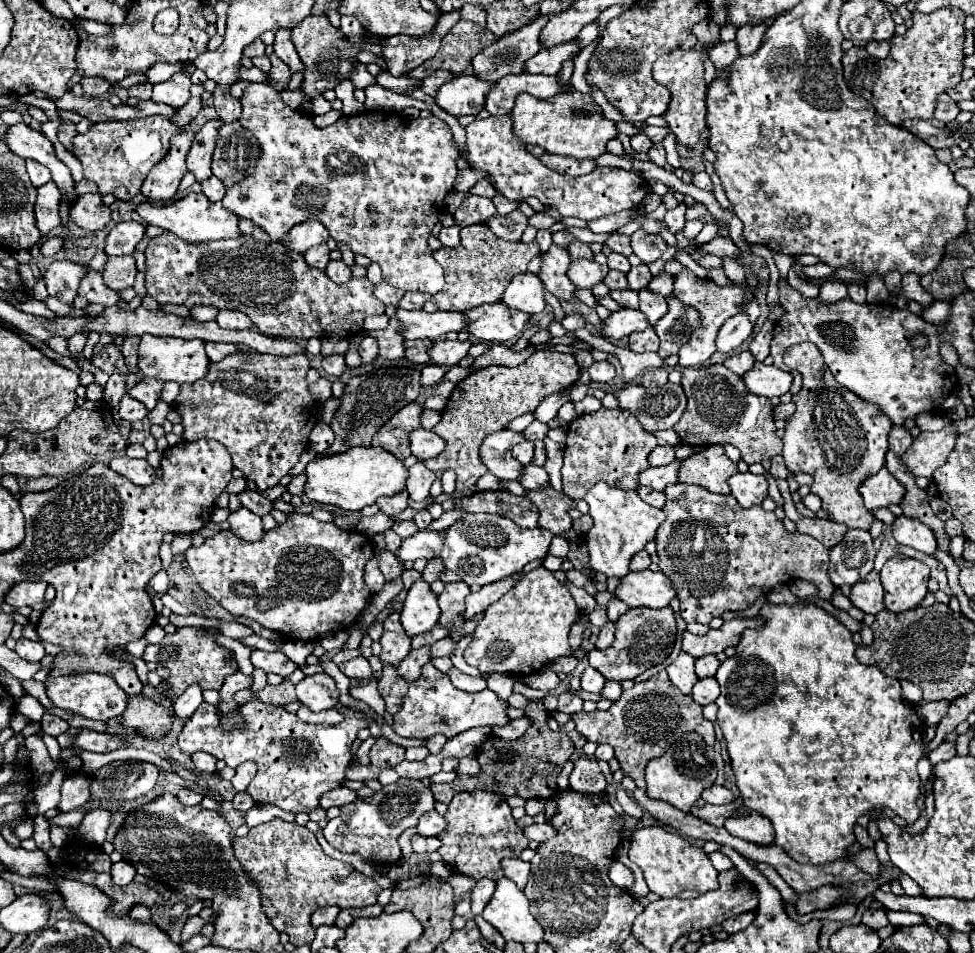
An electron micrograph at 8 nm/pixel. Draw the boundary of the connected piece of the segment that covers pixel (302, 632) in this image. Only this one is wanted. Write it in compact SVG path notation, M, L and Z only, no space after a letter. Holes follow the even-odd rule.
M289 514L285 524L265 532L255 544L221 530L199 548L191 546L185 552L199 586L233 616L257 620L269 630L299 640L315 640L325 632L347 630L357 622L373 596L363 582L363 570L371 556L373 542L367 536L341 530L333 522L319 522L307 514ZM279 590L297 590L297 594L289 592L283 598Z

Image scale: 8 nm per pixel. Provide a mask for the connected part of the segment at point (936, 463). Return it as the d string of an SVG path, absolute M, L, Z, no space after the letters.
M953 422L937 432L921 432L901 460L913 476L925 476L931 480L933 472L945 464L949 452L955 448L957 436L959 432Z

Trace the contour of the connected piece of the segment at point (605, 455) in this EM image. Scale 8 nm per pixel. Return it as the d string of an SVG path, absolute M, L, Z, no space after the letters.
M601 408L593 414L583 414L567 426L567 444L563 458L563 492L573 500L581 500L597 482L607 482L613 488L637 490L637 478L649 468L647 456L657 446L657 438L645 434L641 424L617 408Z

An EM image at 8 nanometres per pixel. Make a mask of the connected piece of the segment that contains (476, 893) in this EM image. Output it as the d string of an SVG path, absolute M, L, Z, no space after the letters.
M481 878L481 880L475 884L473 894L471 894L471 900L473 900L471 910L473 910L475 916L481 914L483 908L487 906L487 902L491 900L491 896L493 896L493 892L495 892L495 886L497 886L495 880L489 880L489 878Z

